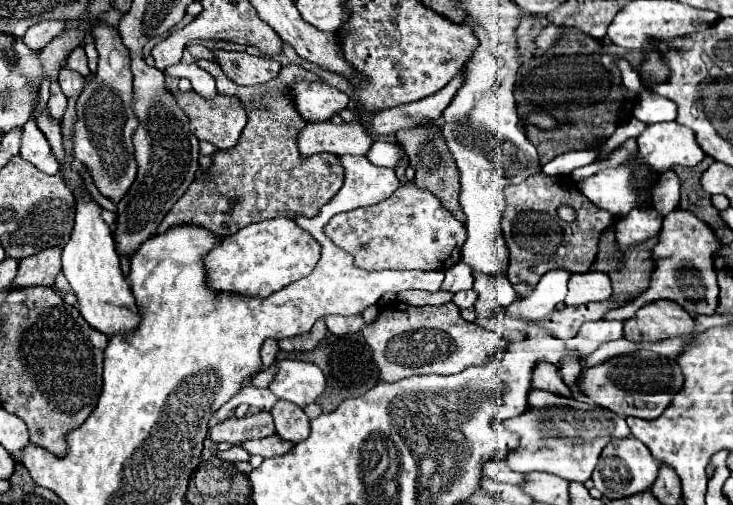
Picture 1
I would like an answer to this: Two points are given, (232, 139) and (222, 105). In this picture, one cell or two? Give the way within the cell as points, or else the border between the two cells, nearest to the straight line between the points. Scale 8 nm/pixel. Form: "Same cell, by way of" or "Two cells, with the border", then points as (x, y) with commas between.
Same cell, by way of (230, 120)

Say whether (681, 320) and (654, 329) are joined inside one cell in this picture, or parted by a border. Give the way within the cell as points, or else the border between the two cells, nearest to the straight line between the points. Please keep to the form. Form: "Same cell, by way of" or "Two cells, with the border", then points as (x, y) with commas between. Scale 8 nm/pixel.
Same cell, by way of (668, 323)

